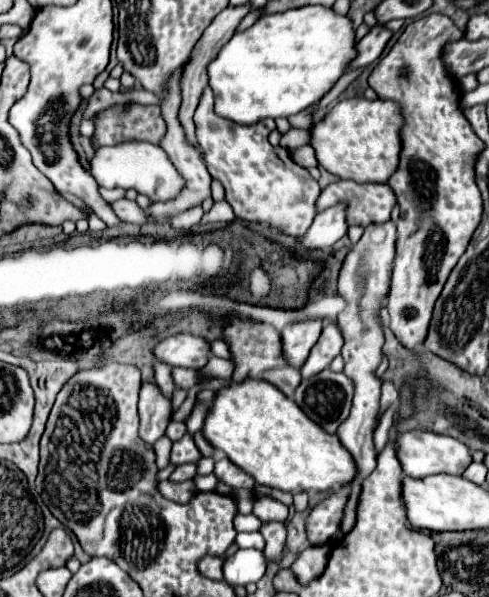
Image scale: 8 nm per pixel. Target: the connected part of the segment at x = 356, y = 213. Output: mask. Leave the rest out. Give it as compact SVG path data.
M338 179L322 189L316 201L316 211L320 213L338 203L346 205L348 227L368 227L372 223L386 223L398 201L388 183L356 183L350 179Z

